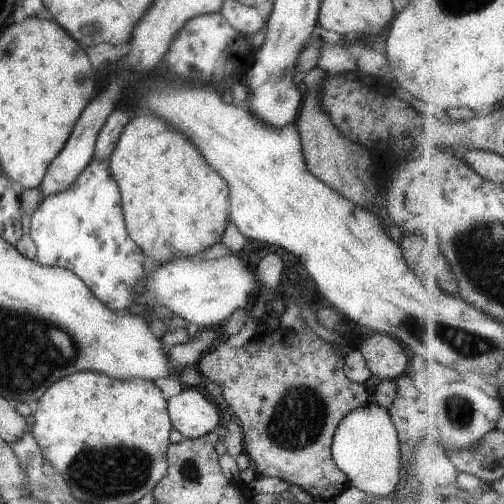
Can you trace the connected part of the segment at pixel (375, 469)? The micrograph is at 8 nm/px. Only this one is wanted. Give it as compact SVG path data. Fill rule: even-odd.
M366 404L344 414L332 442L332 458L348 477L349 484L373 497L393 496L402 470L402 453L397 428L388 409L379 404Z

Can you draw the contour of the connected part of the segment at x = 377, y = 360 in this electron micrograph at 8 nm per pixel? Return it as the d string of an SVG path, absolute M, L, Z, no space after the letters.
M376 333L356 347L362 352L370 372L380 380L397 379L408 373L411 355L394 337Z

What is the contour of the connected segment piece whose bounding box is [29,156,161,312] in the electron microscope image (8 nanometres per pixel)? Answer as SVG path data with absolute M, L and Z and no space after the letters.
M94 156L78 174L76 180L66 186L66 190L40 201L38 210L31 216L29 233L37 246L34 261L42 266L62 267L73 272L85 282L102 304L116 312L126 312L126 308L130 308L140 297L134 294L134 282L161 265L152 258L148 259L130 238L121 208L120 188L112 178L110 162L96 160Z

